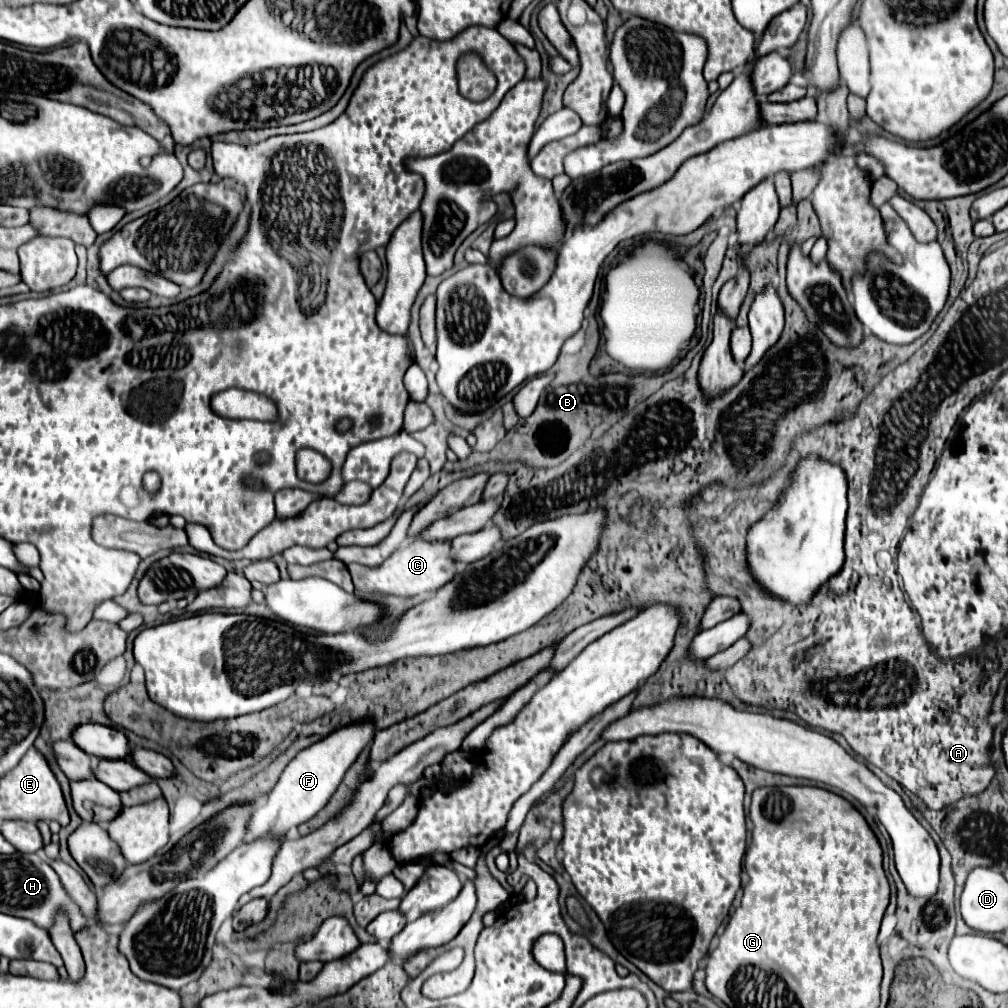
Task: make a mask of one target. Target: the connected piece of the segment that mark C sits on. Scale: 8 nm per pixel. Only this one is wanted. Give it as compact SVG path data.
M416 538L412 542L406 542L402 548L394 550L390 558L386 558L376 568L368 568L362 564L348 564L348 570L352 572L354 586L360 594L386 592L398 596L426 596L430 592L436 592L440 586L448 584L452 576L456 576L456 562L450 552L450 540L430 542Z

